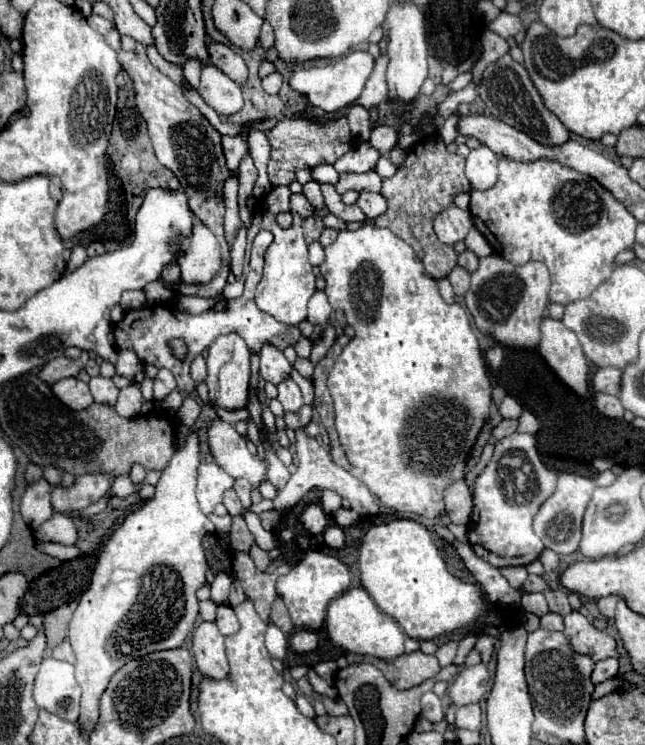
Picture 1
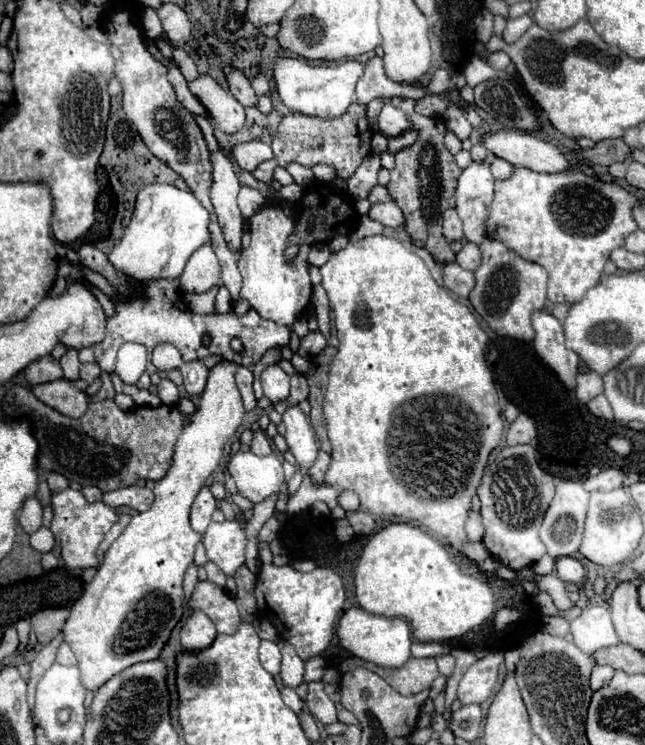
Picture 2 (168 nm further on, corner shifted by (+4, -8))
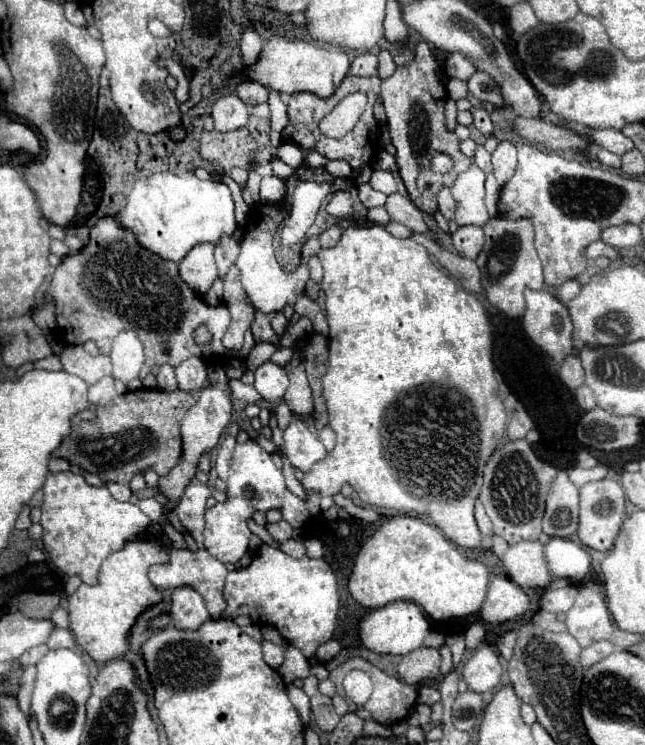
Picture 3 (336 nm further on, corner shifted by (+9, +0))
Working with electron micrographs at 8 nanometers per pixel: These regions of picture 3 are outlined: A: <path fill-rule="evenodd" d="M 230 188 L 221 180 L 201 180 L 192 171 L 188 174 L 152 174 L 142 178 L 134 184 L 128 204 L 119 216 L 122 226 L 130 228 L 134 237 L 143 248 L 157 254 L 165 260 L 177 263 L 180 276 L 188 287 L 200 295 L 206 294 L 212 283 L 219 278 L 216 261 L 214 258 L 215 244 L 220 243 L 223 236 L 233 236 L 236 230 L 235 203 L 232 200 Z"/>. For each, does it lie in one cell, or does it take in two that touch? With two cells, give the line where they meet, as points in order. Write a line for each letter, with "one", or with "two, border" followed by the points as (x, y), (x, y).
A: two, border (214, 245), (207, 242), (197, 243), (177, 263)

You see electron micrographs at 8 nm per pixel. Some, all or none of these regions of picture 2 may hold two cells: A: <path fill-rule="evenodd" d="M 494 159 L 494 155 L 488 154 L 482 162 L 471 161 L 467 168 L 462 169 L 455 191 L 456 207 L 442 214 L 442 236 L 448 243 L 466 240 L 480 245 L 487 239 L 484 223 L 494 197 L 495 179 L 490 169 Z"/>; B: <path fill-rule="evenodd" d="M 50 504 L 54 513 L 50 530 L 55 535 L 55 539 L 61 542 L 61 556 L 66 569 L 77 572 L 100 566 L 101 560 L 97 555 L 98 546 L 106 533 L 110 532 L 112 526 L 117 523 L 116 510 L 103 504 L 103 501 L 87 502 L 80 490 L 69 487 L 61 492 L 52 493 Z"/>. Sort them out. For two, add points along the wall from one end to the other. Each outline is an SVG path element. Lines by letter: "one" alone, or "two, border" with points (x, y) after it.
A: two, border (456, 207), (456, 214), (461, 221), (463, 237), (465, 239)
B: one

